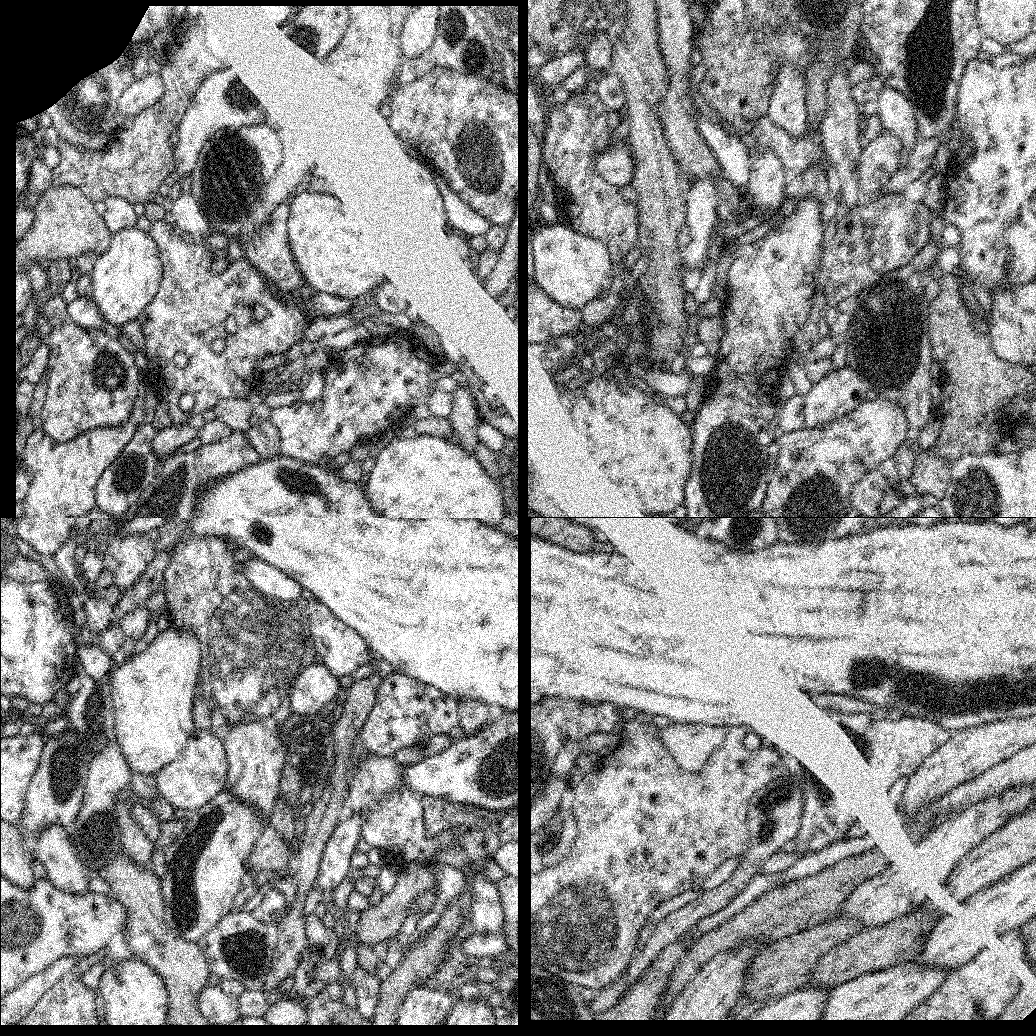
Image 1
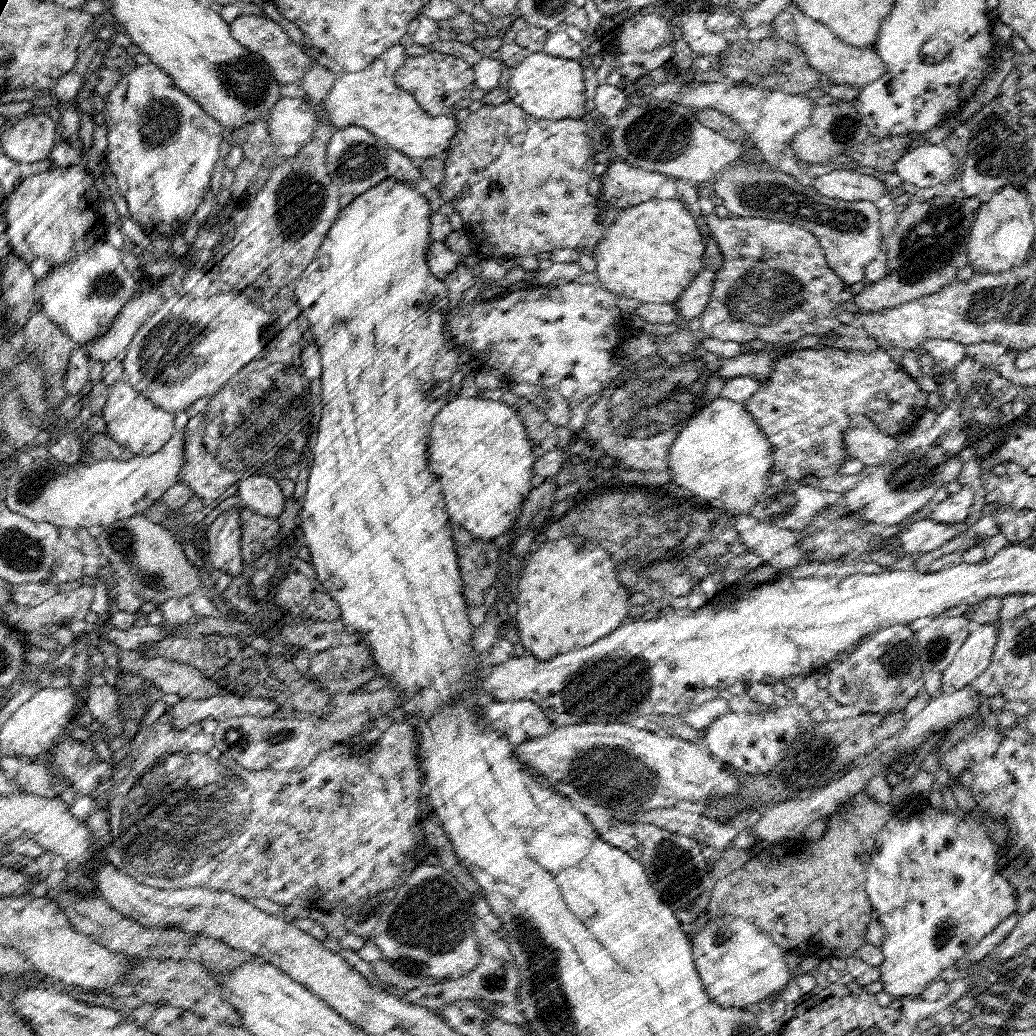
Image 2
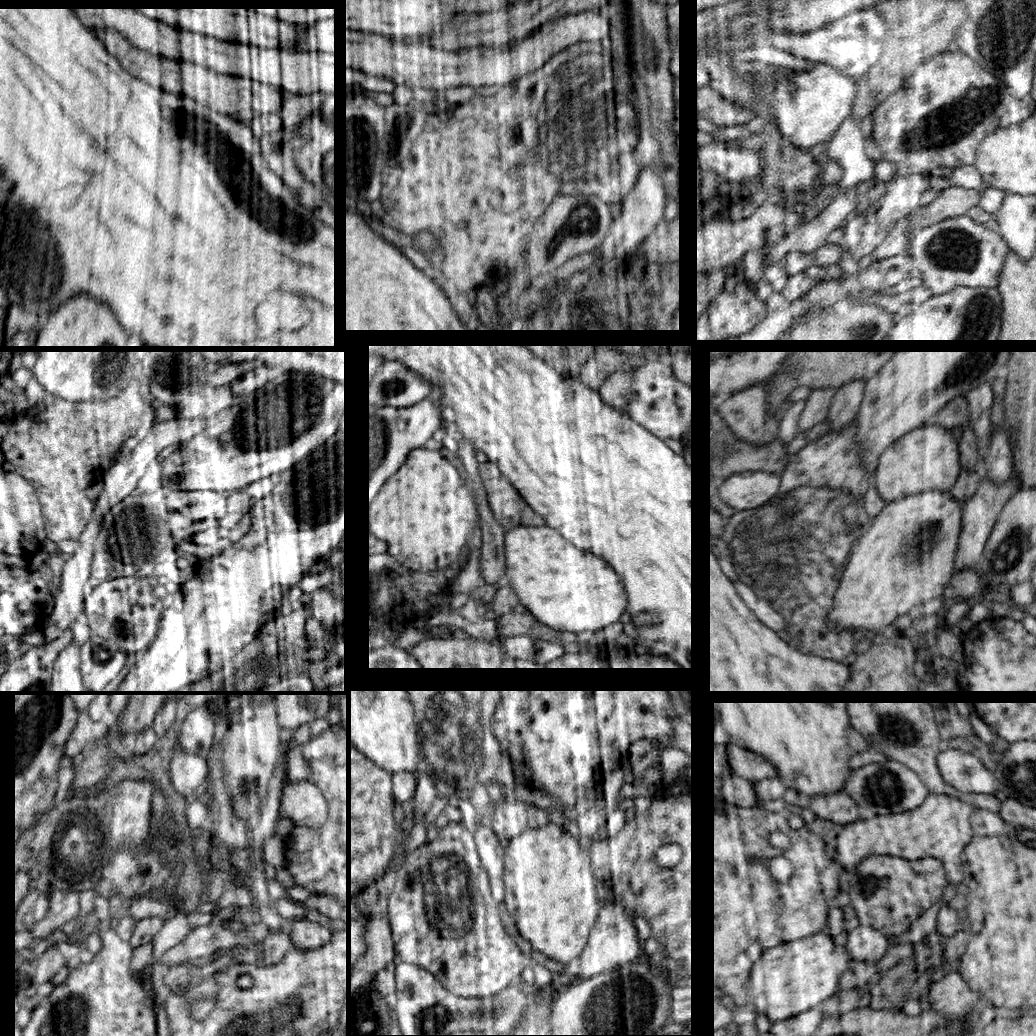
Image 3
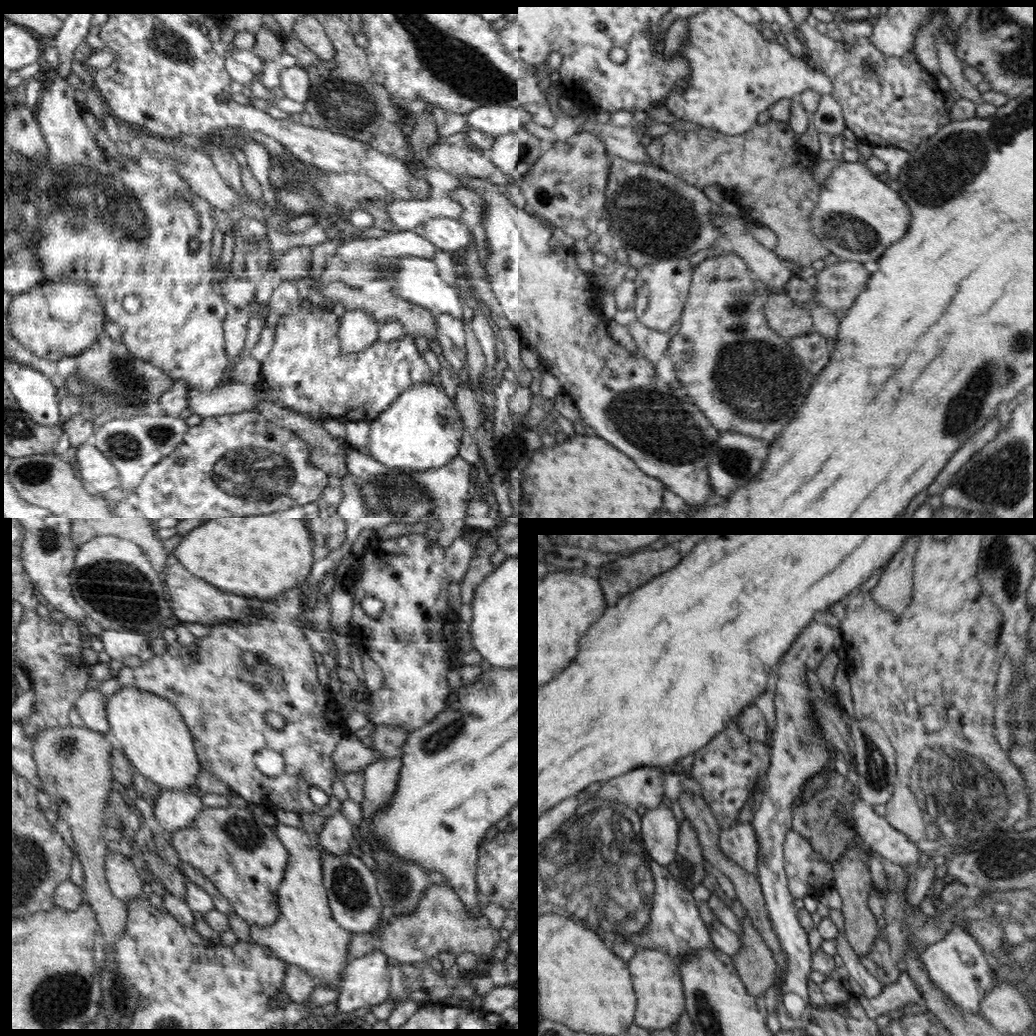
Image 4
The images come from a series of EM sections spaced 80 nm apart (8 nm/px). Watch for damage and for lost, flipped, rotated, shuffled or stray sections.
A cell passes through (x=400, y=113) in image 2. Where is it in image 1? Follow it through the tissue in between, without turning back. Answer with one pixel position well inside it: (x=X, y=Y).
(x=63, y=478)

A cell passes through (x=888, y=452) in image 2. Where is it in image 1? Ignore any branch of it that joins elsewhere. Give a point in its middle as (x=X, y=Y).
(x=616, y=167)

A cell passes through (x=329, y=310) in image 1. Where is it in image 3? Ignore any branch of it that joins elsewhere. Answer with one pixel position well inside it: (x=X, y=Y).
(x=722, y=921)

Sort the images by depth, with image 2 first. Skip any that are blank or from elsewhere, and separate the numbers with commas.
2, 3, 4, 1

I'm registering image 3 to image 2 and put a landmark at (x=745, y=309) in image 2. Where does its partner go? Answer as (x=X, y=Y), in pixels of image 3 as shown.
(x=454, y=876)

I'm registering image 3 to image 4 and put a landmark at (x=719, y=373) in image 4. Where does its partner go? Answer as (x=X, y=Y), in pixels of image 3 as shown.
(x=267, y=448)

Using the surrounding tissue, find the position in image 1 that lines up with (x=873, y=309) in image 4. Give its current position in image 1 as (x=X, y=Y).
(x=918, y=545)

